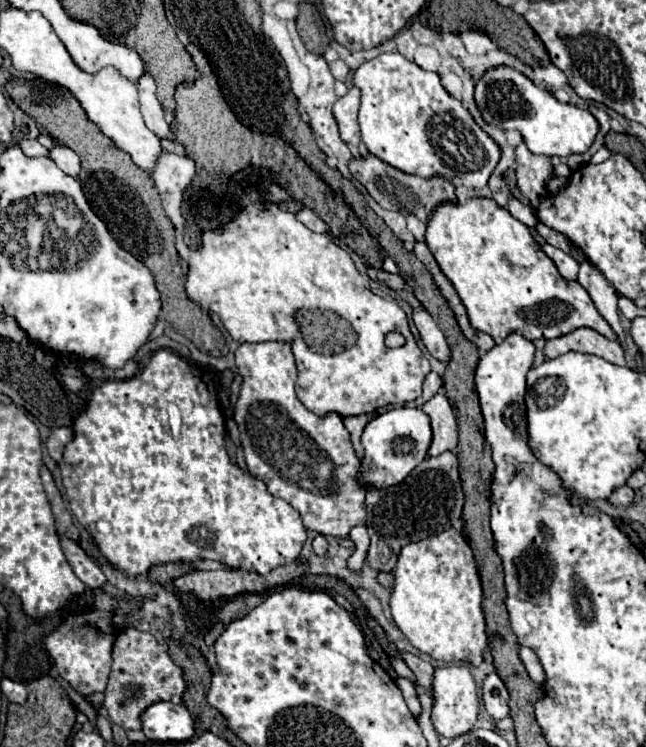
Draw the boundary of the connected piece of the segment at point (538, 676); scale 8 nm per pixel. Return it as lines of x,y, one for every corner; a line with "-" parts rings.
519,647
519,657
521,657
529,677
541,687
543,685
543,669
541,669
541,663
539,663
537,655
529,647

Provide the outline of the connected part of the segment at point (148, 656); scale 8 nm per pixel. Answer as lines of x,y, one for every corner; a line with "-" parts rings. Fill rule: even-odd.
127,629
119,633
113,647
113,667
103,701
103,707
109,711
109,717
115,725
139,731
141,715
147,707
159,701
183,703
185,691
187,681
183,677
183,669
171,661
151,633
143,633
139,629

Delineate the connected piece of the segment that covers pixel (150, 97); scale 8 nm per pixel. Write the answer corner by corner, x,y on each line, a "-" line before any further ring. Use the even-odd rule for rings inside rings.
145,73
143,79
139,79
137,87
139,87
139,103
141,103
141,113
143,113
145,125
159,139
175,139
171,133
171,127
167,125
167,121
163,117
163,107
161,107
159,99
155,97
155,81
151,79
151,75

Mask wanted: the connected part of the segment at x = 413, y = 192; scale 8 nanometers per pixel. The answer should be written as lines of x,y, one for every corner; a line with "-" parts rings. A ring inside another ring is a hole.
367,153
363,157
355,157
349,161
349,171
351,175
369,191
369,195
383,207
383,209
391,209
391,211
399,211
403,215
411,213
415,217
419,217
421,221
427,221
431,215
431,207
435,207
435,203
441,201
457,201
455,199
455,187
445,179
445,177
419,177
419,175
409,175
403,173
399,169
395,169
389,163
383,163
381,159
377,159
375,155

